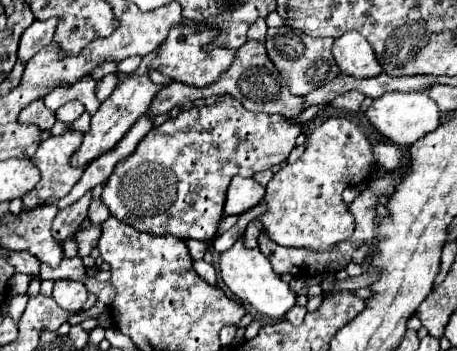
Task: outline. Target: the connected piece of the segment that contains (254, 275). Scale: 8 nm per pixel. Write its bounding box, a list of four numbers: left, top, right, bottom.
[220,237,296,319]

